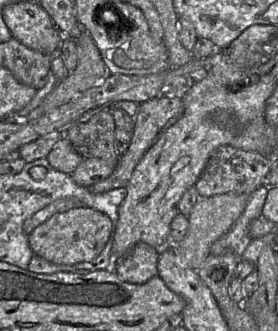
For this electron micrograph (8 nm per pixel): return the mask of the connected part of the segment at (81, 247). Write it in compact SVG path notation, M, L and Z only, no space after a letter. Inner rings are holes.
M87 206L57 213L28 234L34 255L54 264L74 265L93 260L105 247L111 231L111 220L104 213Z

